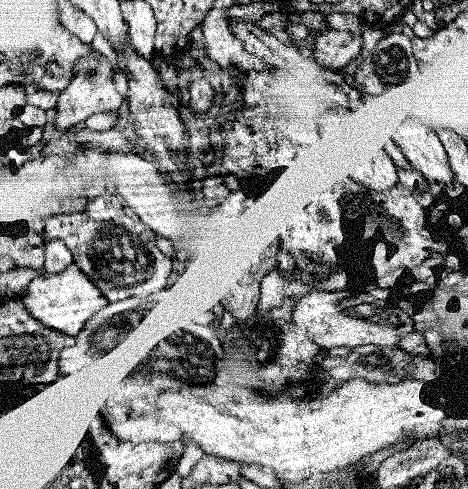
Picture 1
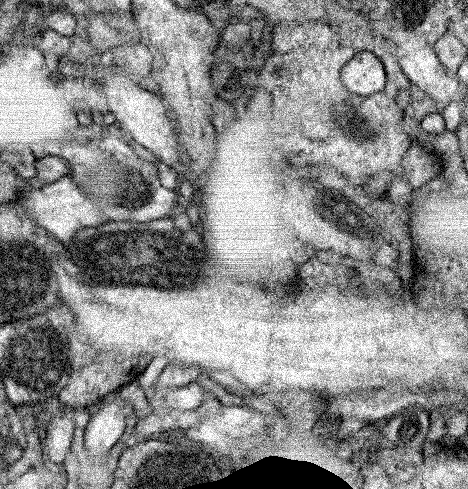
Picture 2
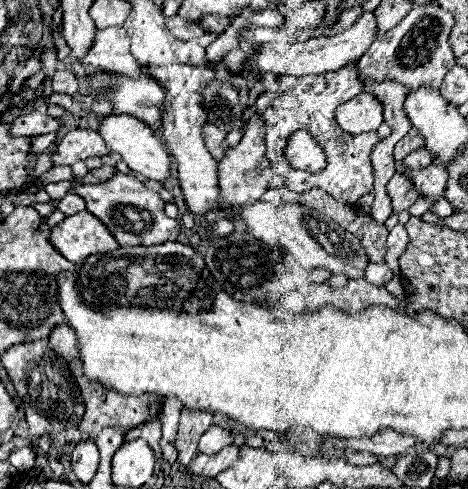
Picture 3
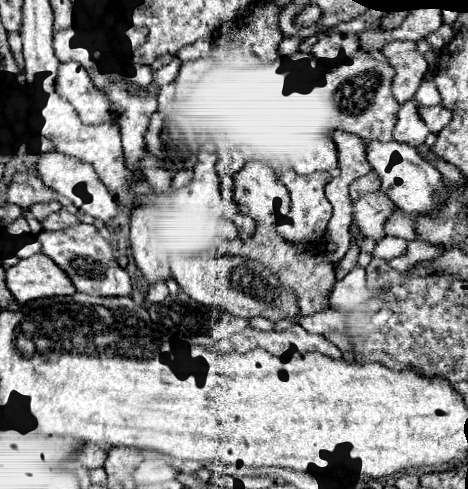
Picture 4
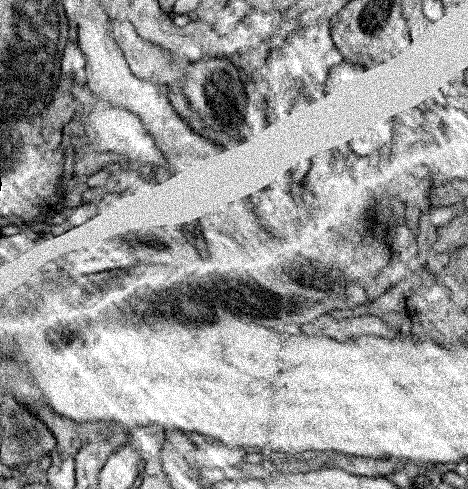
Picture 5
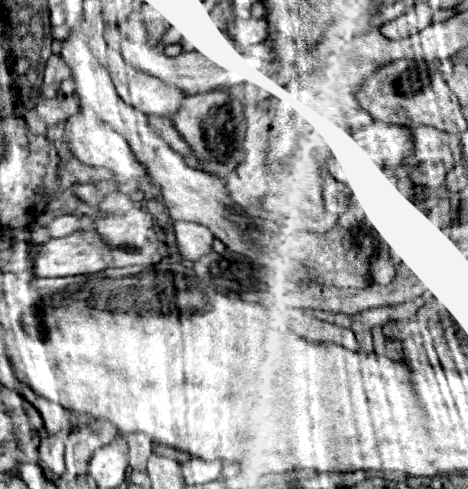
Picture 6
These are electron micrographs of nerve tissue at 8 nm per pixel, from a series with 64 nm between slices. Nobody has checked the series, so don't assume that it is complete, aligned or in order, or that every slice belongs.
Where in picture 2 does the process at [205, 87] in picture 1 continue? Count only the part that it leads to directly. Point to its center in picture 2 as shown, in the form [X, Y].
[236, 34]

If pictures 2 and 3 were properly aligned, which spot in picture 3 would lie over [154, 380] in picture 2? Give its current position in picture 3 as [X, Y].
[175, 421]

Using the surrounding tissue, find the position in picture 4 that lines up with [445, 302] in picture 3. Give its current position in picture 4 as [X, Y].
[400, 361]

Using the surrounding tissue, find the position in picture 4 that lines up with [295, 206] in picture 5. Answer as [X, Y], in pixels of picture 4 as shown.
[224, 199]

